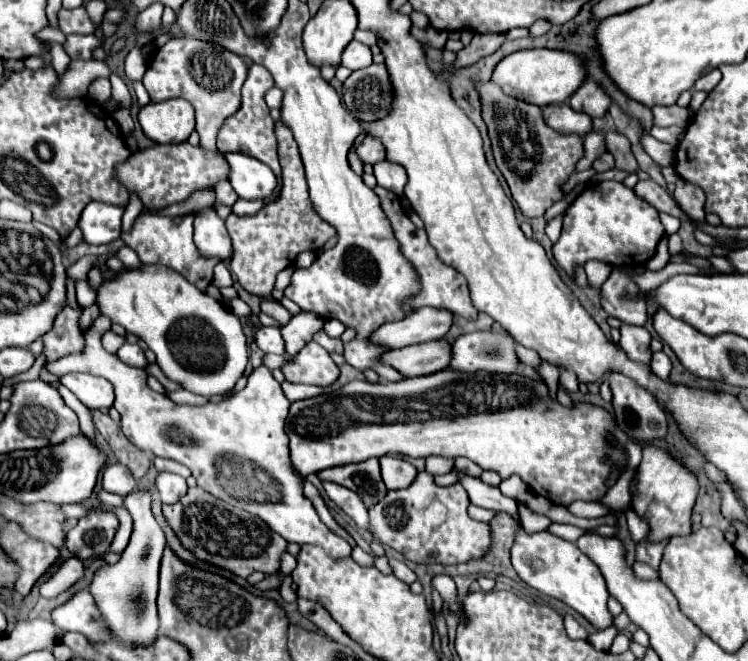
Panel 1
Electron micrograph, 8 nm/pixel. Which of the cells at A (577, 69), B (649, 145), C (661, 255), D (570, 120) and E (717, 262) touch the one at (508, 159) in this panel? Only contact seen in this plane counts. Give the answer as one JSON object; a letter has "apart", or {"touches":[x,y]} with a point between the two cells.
{"A":{"touches":[513,96]},"B":"apart","C":"apart","D":{"touches":[557,130]},"E":"apart"}

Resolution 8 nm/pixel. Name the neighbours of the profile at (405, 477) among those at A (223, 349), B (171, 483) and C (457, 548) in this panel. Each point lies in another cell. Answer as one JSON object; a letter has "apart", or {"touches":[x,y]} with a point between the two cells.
{"A":"apart","B":"apart","C":{"touches":[405,486]}}

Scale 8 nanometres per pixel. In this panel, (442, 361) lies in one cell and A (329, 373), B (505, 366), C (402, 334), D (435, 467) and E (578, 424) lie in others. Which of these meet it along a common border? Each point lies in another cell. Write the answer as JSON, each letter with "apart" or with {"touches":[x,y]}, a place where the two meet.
{"A":"apart","B":{"touches":[450,355]},"C":{"touches":[416,343]},"D":"apart","E":{"touches":[427,374]}}

